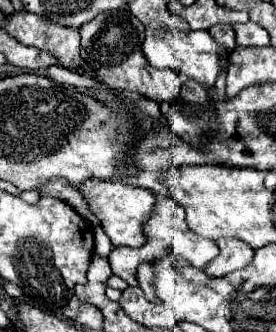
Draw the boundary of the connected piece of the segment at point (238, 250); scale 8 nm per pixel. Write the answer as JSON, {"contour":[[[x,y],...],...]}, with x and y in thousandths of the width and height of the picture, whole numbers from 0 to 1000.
{"contour":[[[808,723],[808,729],[786,729],[786,735],[801,747],[801,765],[743,801],[750,831],[779,831],[779,837],[815,831],[830,819],[888,807],[917,783],[924,759],[902,741],[880,741],[880,729]]]}

